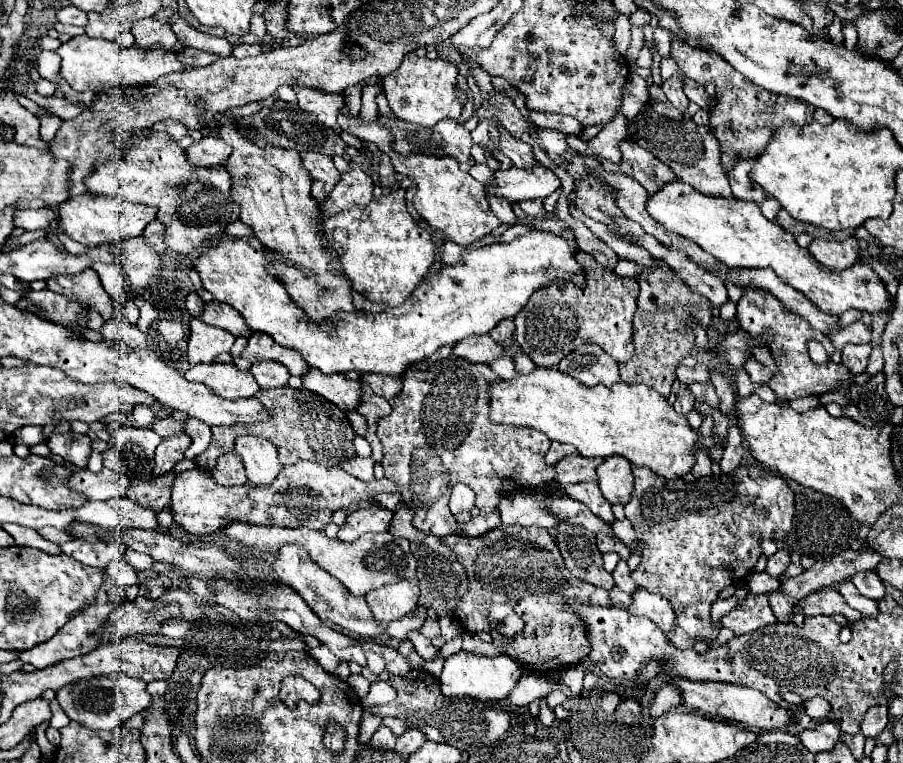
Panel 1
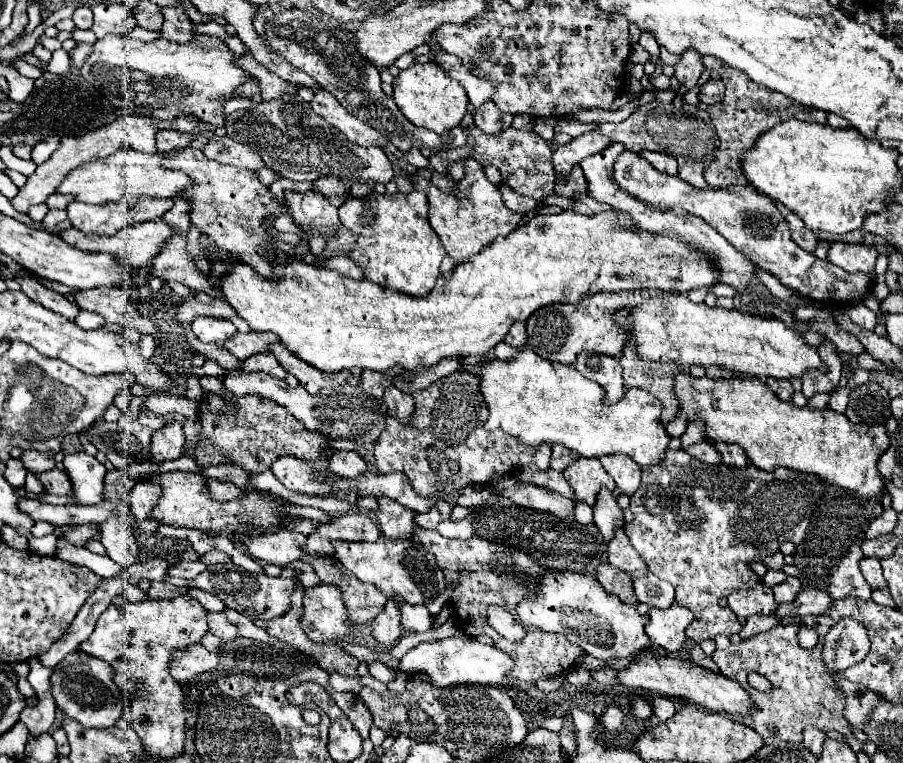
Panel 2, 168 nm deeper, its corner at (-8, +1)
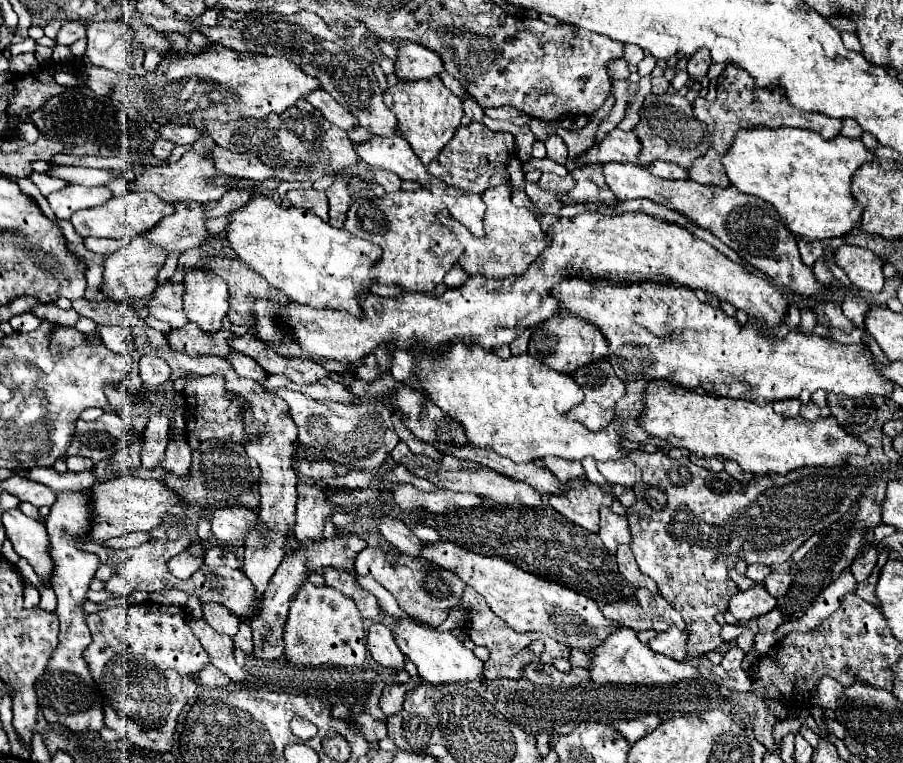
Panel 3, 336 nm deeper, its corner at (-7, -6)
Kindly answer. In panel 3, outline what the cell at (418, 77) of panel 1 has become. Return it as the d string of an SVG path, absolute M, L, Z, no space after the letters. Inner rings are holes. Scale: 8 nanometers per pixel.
M437 75L419 81L409 81L409 79L399 81L395 87L389 87L385 91L383 101L395 113L399 121L397 127L401 129L403 137L409 141L411 149L419 155L423 165L433 161L441 153L441 149L455 137L459 119L463 117L461 99L453 95Z

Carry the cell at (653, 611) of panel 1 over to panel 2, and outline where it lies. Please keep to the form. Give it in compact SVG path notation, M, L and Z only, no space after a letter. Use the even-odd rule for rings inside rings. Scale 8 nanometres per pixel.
M672 604L668 610L650 610L650 622L646 624L646 634L654 646L664 648L666 652L674 654L686 644L686 628L692 622L690 610Z

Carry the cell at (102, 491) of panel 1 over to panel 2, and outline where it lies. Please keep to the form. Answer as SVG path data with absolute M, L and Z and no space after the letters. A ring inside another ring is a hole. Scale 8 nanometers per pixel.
M54 468L54 470L46 470L46 472L38 472L36 478L42 482L46 494L68 496L72 490L72 484L68 482L68 474L64 474L64 470Z

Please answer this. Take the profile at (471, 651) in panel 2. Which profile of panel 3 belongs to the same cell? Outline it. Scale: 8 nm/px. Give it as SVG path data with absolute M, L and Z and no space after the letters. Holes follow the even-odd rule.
M415 619L397 621L393 627L395 639L399 649L413 661L419 671L419 677L431 685L445 685L445 683L467 683L475 679L483 679L485 663L473 655L473 651L465 649L463 643L453 633L437 633L433 629L423 627Z

